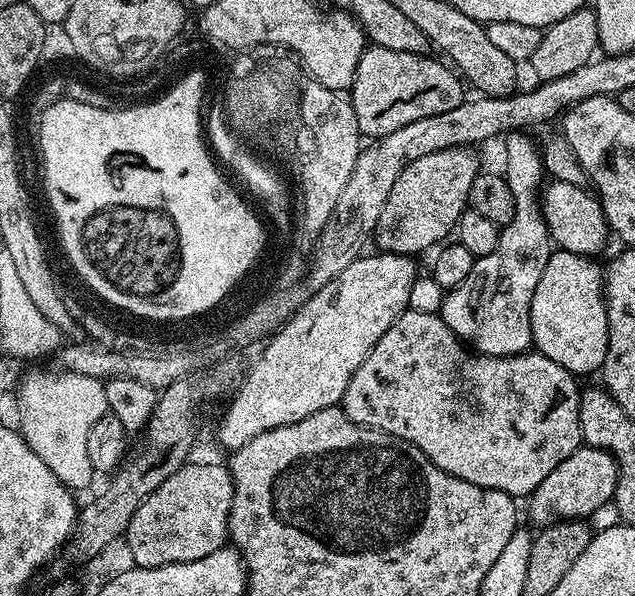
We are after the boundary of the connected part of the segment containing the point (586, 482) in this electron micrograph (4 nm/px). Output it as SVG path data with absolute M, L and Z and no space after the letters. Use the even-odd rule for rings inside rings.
M580 445L573 454L565 457L565 461L561 461L561 465L557 465L557 469L553 469L553 473L549 473L549 477L545 477L545 481L541 481L541 485L537 485L535 491L531 492L531 504L528 505L527 511L539 529L551 523L561 523L564 519L582 520L601 509L601 505L614 500L618 476L619 466L608 451L602 451L600 447Z

